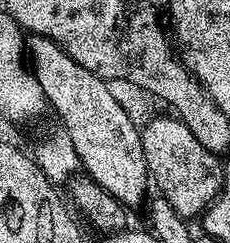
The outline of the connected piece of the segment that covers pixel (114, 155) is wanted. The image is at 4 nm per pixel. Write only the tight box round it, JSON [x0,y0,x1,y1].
[28,35,148,209]

